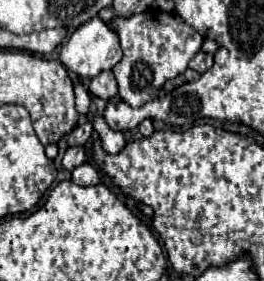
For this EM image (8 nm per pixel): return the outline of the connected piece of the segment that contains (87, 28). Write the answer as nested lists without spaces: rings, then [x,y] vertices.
[[[99,17],[83,23],[63,45],[61,63],[79,77],[95,77],[121,61],[117,33]]]

